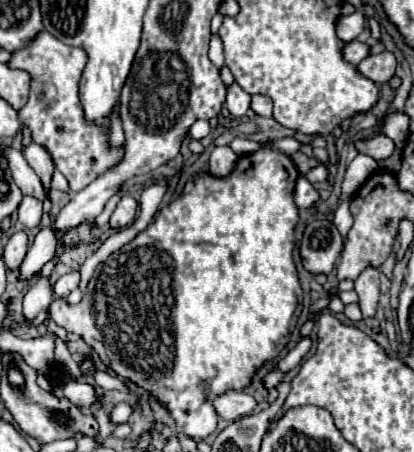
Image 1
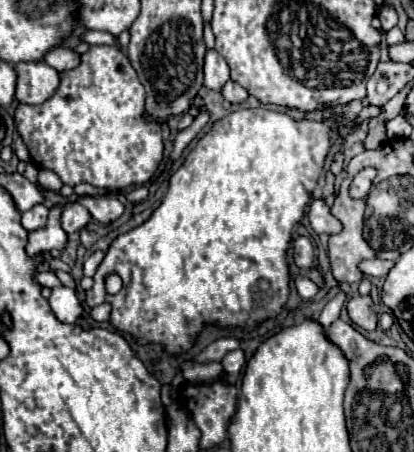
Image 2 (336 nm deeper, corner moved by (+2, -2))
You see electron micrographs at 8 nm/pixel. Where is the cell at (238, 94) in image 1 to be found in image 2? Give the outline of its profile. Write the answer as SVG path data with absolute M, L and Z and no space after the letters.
M206 51L206 61L204 61L204 85L212 91L222 91L222 85L230 79L230 67L226 61L214 51Z

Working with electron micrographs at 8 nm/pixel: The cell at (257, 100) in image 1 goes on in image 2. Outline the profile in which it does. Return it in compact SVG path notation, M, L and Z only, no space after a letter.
M228 81L228 83L224 85L224 89L222 89L222 97L224 97L226 101L230 101L230 103L244 103L250 95L248 95L248 91L246 91L242 85L238 85L236 81Z

